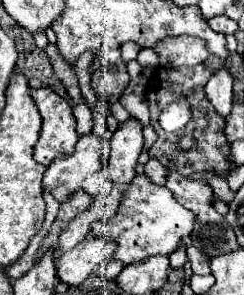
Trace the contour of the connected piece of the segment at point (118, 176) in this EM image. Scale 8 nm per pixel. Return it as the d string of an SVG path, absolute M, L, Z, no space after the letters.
M129 117L119 123L117 131L111 137L111 159L107 171L115 185L121 191L127 191L129 183L135 177L135 165L143 151L143 125L139 119Z

